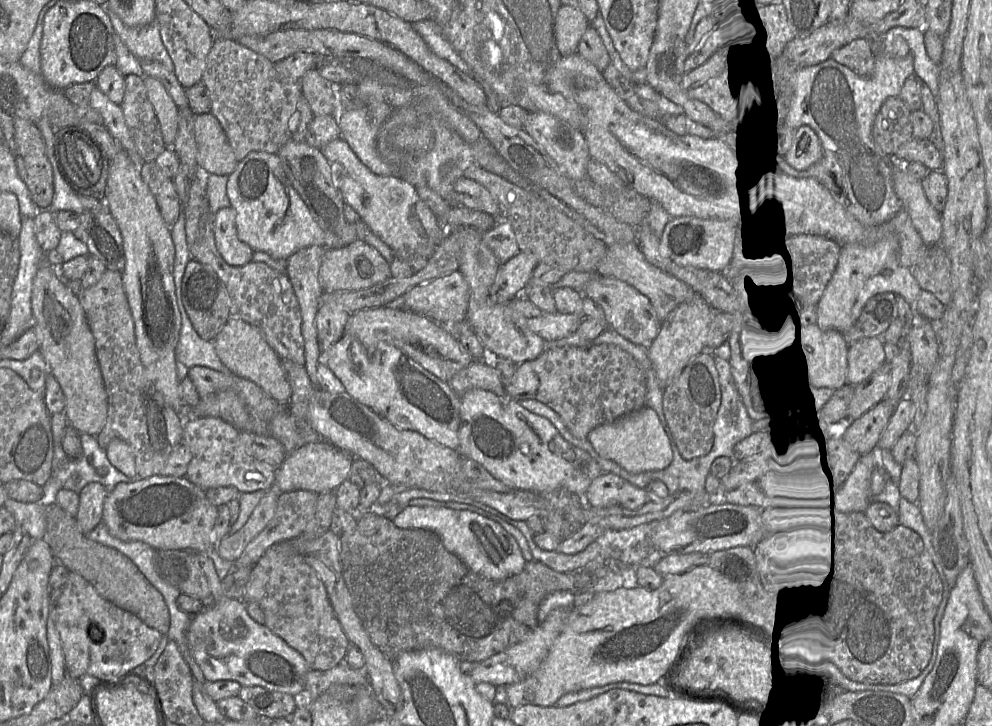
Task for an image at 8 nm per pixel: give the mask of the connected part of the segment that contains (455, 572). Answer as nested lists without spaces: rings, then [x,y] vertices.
[[[361,510],[353,533],[341,533],[339,538],[342,576],[352,598],[354,610],[368,633],[371,642],[391,661],[405,651],[437,648],[453,654],[460,661],[483,662],[487,658],[521,642],[534,631],[539,625],[537,619],[539,605],[548,595],[556,591],[568,591],[573,594],[584,592],[598,582],[606,574],[607,570],[595,569],[592,571],[579,570],[572,573],[559,573],[538,561],[530,561],[527,562],[522,572],[517,575],[503,580],[487,579],[472,572],[456,555],[449,552],[436,533],[424,529],[398,528],[393,521],[377,515],[373,510]]]

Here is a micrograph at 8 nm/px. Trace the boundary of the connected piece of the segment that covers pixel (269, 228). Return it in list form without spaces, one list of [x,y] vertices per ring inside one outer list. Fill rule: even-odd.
[[[250,152],[229,175],[226,191],[236,211],[239,239],[254,251],[266,252],[275,259],[286,260],[299,249],[312,245],[325,250],[343,247],[355,240],[363,240],[365,234],[372,232],[363,221],[349,223],[338,234],[325,232],[285,177],[277,154]]]

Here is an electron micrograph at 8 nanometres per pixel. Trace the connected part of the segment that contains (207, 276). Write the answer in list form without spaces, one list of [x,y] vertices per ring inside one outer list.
[[[190,259],[185,267],[181,299],[194,330],[205,341],[213,341],[222,327],[232,317],[230,299],[225,285],[208,265],[194,259]]]

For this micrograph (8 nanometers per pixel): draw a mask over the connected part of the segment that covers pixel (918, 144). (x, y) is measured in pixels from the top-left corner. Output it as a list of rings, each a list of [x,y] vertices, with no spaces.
[[[912,137],[898,148],[894,156],[904,163],[922,163],[931,171],[943,170],[942,152],[928,139]]]

